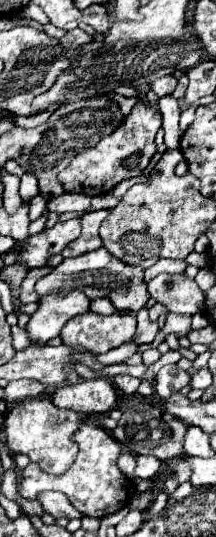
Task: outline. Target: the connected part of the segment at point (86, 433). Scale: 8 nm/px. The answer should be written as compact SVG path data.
M89 421L81 423L81 427L75 431L73 440L79 447L79 453L77 453L77 459L71 465L71 469L63 477L53 477L53 475L47 475L45 471L41 471L35 463L29 463L27 475L23 477L23 481L19 485L19 495L25 499L37 499L37 495L43 491L61 491L67 495L67 499L73 503L73 507L79 509L81 515L85 515L85 517L103 519L111 513L117 513L119 509L125 507L125 503L131 501L131 497L135 493L133 481L127 479L115 465L117 457L123 453L123 445L119 445L119 441L115 441L115 437L109 431L105 431L97 423L89 423Z

